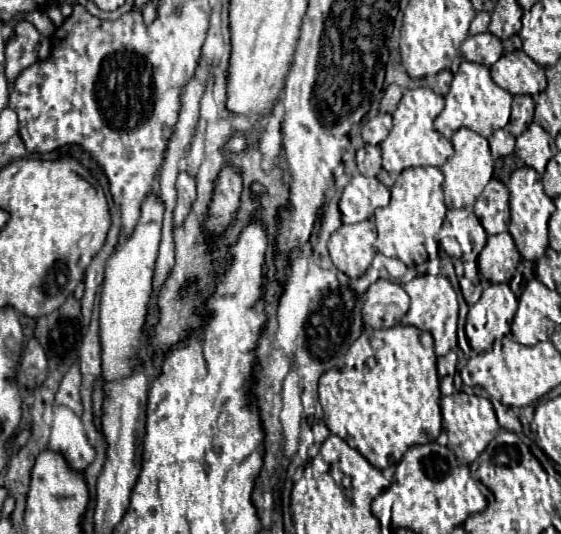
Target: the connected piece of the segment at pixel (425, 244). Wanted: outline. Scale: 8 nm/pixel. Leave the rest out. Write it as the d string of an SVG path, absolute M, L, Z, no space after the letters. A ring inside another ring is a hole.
M411 167L405 169L395 185L391 187L389 207L375 211L377 225L377 241L375 249L379 249L387 257L401 259L407 267L423 265L428 260L430 248L436 253L442 250L453 258L462 259L461 246L455 237L449 237L447 232L439 232L447 207L443 203L443 173L439 167ZM440 236L444 236L441 240Z

